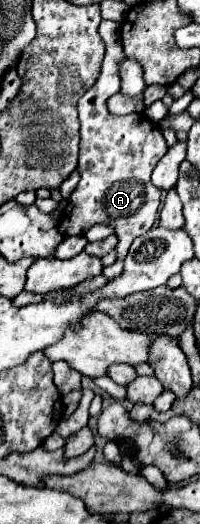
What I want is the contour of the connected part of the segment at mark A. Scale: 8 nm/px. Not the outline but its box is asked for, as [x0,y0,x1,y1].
[60,21,168,259]

